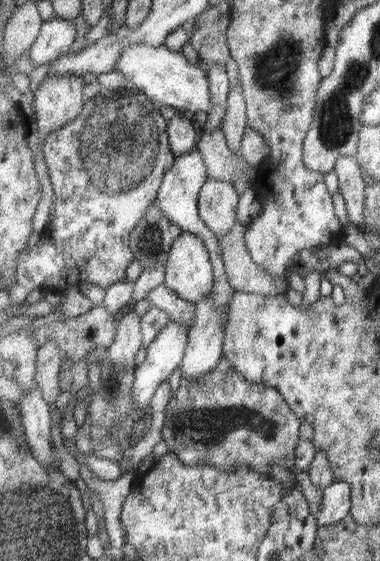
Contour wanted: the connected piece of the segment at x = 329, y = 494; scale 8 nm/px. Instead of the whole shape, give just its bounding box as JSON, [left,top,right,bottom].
[316,482,352,527]

